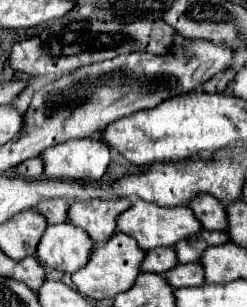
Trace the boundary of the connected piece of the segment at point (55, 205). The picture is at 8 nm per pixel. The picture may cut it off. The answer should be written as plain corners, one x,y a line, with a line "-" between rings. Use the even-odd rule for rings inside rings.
44,200
44,202
40,202
40,206
34,206
32,210
44,212
48,224
60,224
60,222
66,222
68,202
64,202
64,200

